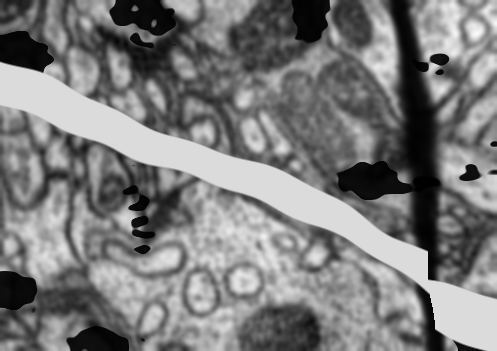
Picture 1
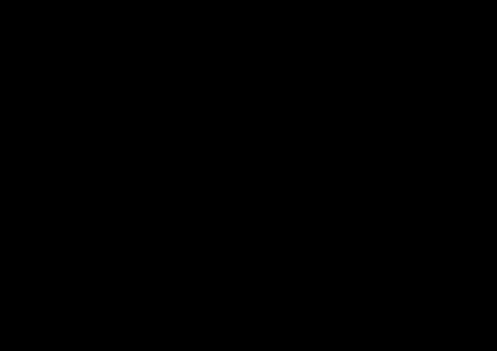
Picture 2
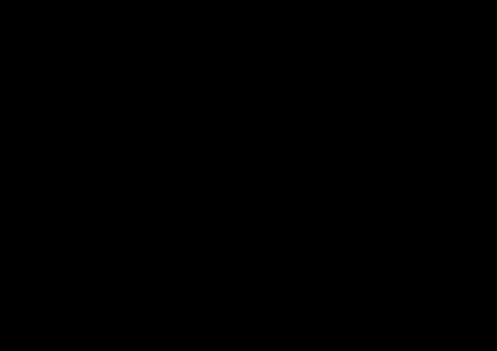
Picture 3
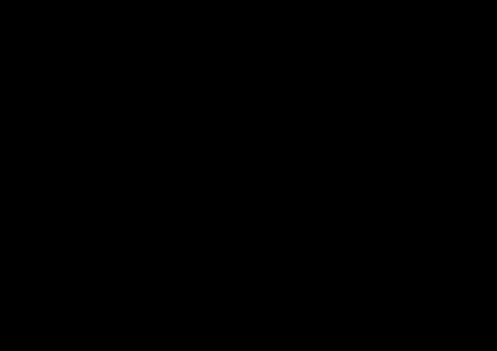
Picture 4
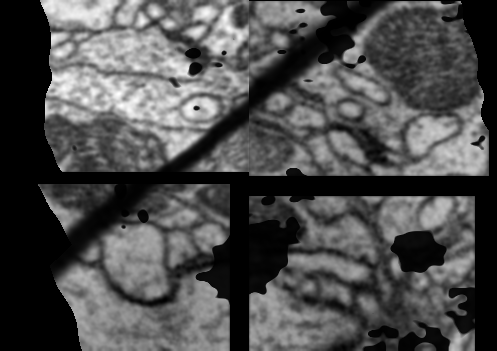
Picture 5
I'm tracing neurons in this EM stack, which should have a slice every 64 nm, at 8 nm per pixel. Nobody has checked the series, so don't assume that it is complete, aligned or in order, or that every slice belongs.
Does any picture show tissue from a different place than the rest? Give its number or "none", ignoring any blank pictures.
none

